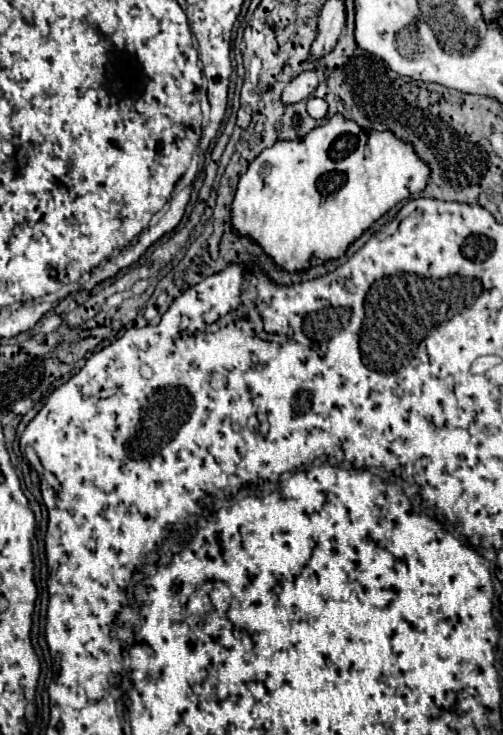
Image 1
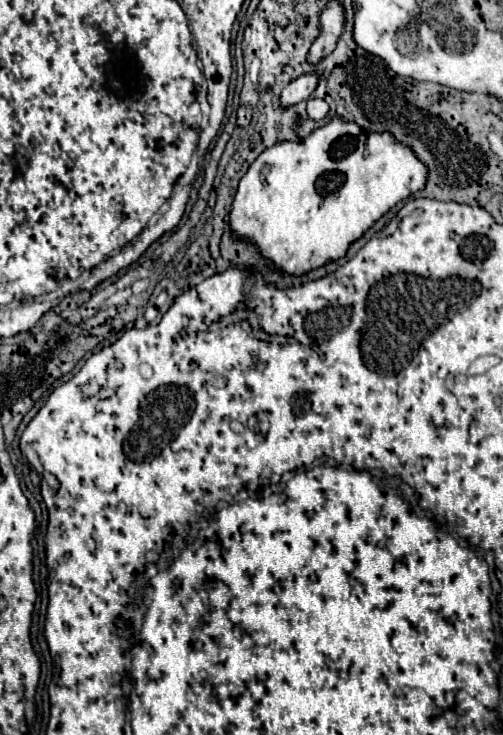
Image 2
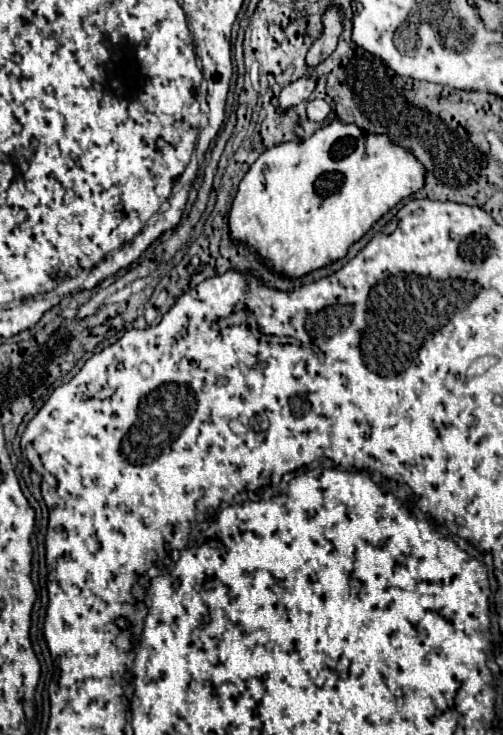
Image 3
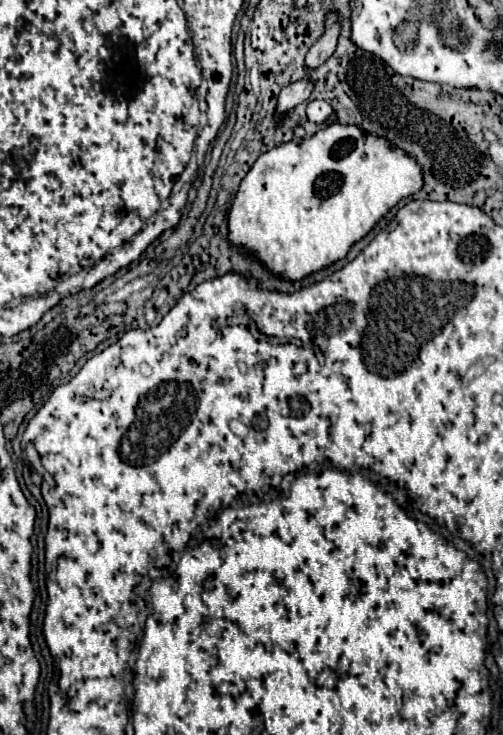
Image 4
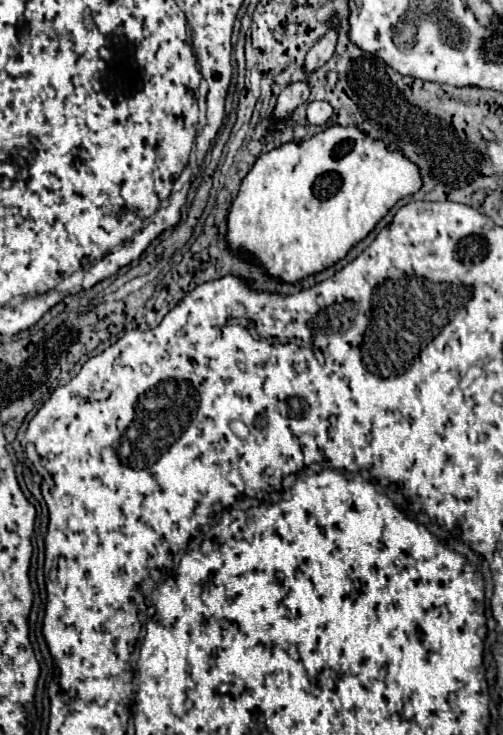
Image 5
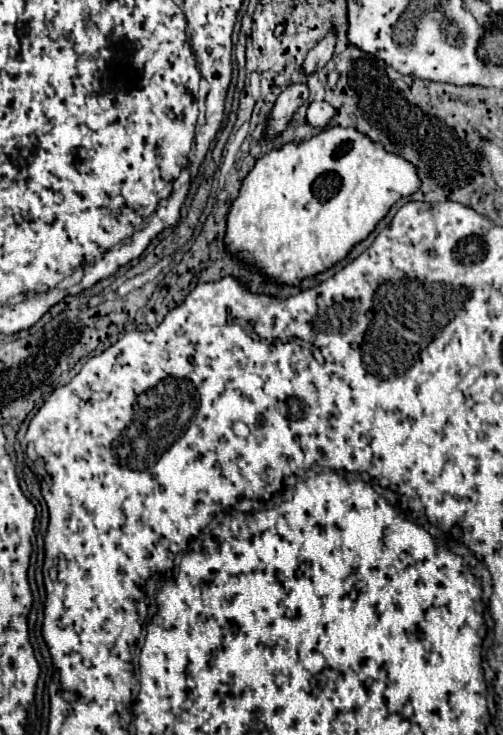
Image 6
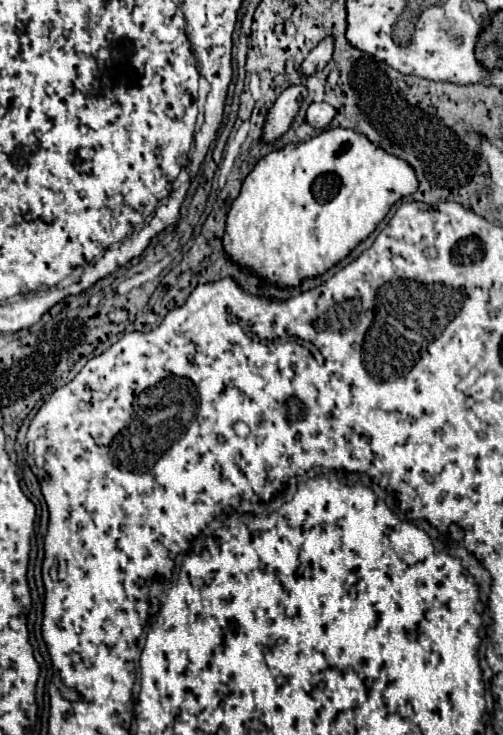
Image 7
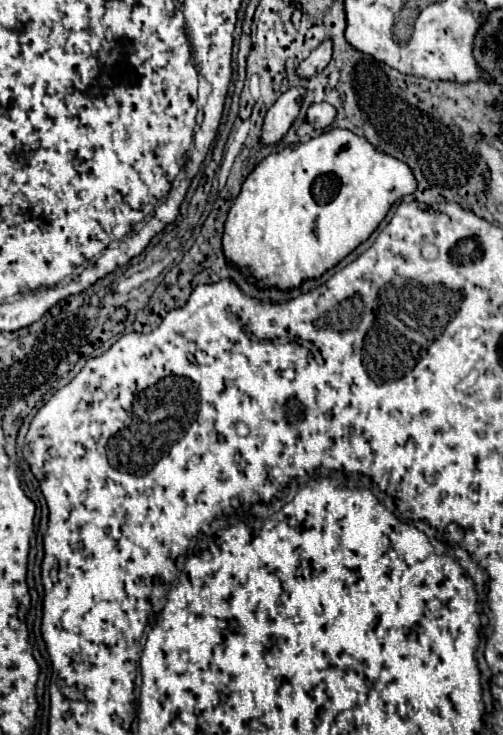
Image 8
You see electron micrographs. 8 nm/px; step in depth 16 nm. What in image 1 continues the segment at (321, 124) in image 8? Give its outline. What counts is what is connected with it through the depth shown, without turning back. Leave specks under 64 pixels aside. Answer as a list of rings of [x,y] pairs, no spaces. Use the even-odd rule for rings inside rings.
[[[310,98],[308,100],[308,114],[314,120],[322,120],[328,114],[328,104],[322,98]]]

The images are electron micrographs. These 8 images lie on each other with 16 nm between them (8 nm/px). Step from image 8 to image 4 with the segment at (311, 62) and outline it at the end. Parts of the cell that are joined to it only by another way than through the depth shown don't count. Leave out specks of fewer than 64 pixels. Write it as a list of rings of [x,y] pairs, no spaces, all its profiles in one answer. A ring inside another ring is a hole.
[[[330,14],[328,20],[326,20],[326,32],[324,32],[324,36],[306,54],[306,68],[308,70],[314,70],[314,68],[322,66],[334,54],[338,32],[340,32],[338,18],[336,18],[336,14]]]

